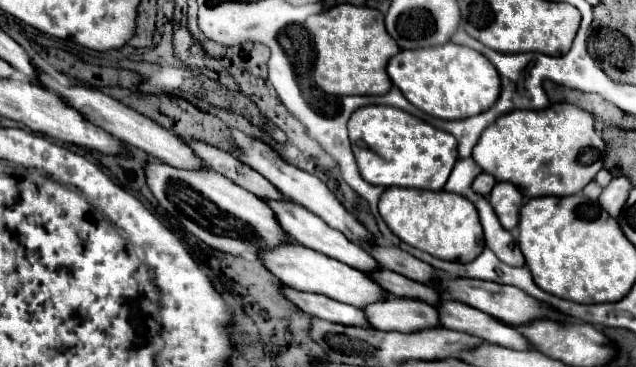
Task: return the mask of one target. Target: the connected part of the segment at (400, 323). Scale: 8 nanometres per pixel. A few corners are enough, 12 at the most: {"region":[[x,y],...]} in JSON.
{"region":[[386,295],[362,307],[384,331],[438,327],[436,307]]}

